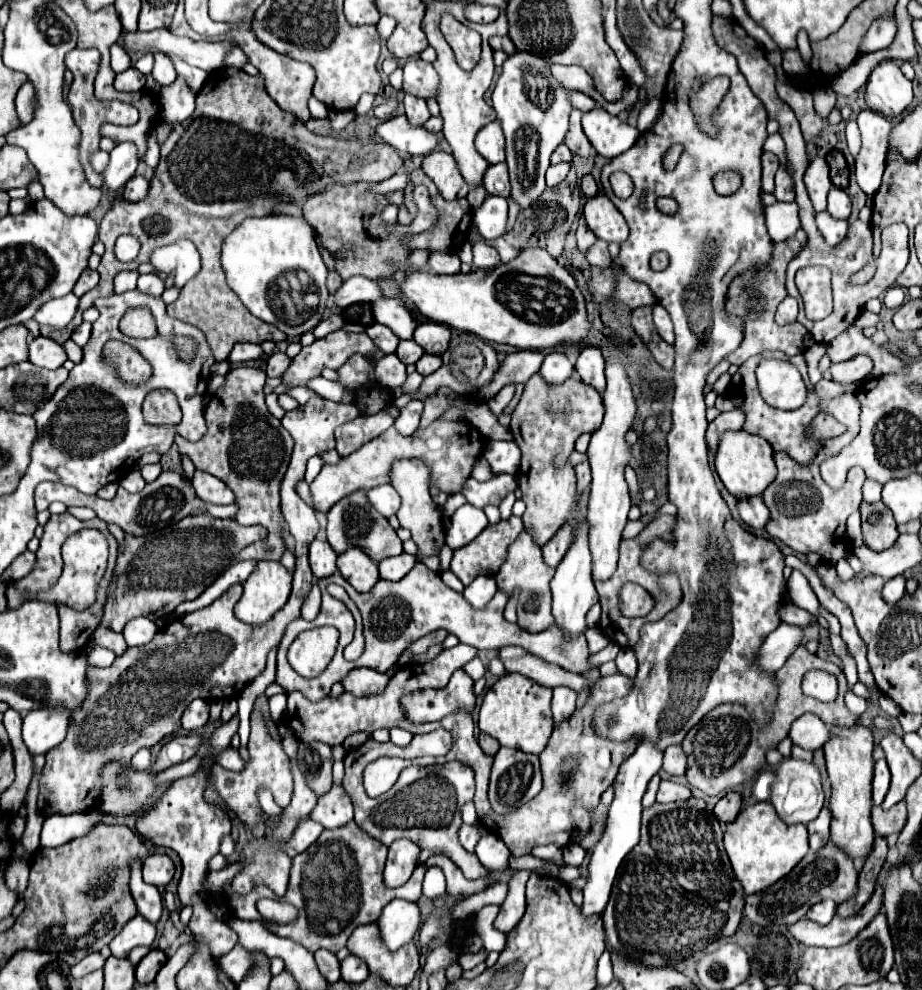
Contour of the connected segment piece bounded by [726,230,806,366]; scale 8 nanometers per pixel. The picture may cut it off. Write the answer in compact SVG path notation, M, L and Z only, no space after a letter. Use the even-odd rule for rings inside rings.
M800 230L796 232L796 236L792 236L790 240L782 242L782 244L774 244L774 260L768 268L760 270L760 272L744 272L742 276L734 278L734 282L730 284L728 290L728 302L726 302L726 310L734 312L736 316L740 316L744 320L744 340L738 346L738 350L734 350L730 356L726 356L726 360L730 364L744 364L750 356L756 356L764 350L780 350L786 356L796 356L804 352L804 336L806 336L806 328L802 324L792 324L792 326L778 326L774 322L774 312L776 306L788 296L786 294L786 266L788 262L804 248L806 244L806 232Z

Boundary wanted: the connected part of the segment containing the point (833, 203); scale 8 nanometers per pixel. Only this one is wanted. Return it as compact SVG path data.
M840 188L830 190L830 194L828 194L828 214L832 218L848 220L848 216L850 216L850 198L844 190L840 190Z

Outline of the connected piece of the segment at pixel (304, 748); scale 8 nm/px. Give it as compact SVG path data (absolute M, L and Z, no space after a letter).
M300 742L298 748L298 766L314 790L316 796L326 794L332 788L332 748L328 744L318 742Z

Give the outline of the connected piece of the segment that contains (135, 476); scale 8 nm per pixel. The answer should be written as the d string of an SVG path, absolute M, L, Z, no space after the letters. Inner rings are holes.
M132 470L120 480L120 486L124 490L128 490L128 492L138 492L138 490L142 490L146 486L146 482L144 482L144 478L142 478L142 474L138 470Z

